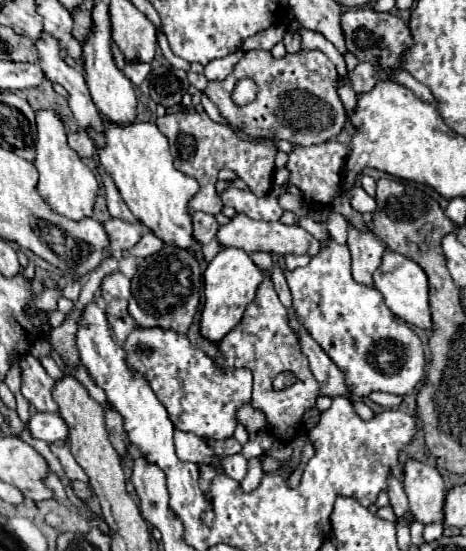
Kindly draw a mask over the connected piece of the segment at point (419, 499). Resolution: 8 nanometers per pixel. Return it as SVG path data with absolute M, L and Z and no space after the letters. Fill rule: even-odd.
M409 460L405 464L403 488L409 498L409 510L423 524L443 524L445 498L449 488L435 466Z

